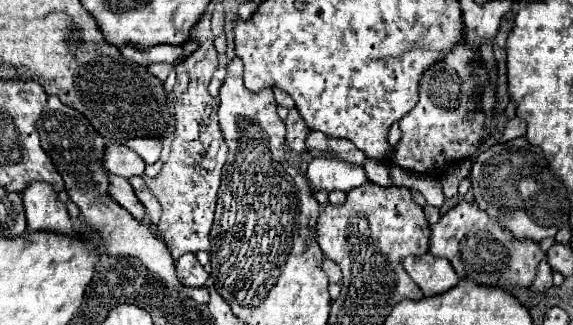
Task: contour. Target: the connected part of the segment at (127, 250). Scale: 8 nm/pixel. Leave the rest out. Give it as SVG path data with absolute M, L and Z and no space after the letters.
M48 96L48 102L42 110L40 120L36 122L36 130L40 134L40 146L46 150L46 154L52 158L56 170L64 178L66 192L72 198L72 202L80 208L90 228L104 240L108 254L112 256L136 256L142 260L142 264L156 276L164 280L168 288L182 290L188 298L194 302L206 304L208 302L208 290L206 288L184 288L174 272L174 258L168 250L168 246L156 238L146 222L140 222L128 214L122 206L118 206L108 196L108 172L104 170L100 158L104 154L104 138L94 130L94 126L74 108L62 104L56 96Z

